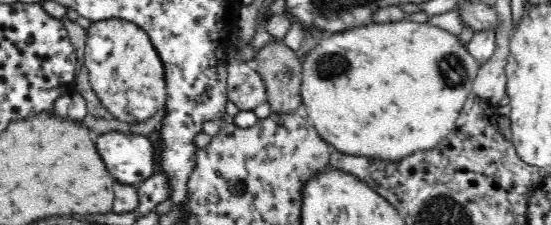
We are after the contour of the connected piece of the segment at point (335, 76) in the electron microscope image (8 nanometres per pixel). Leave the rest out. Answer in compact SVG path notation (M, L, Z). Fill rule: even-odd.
M408 20L331 33L305 53L301 62L303 113L319 135L341 153L375 155L389 161L399 161L415 151L433 149L455 129L482 66L455 34L427 22Z

